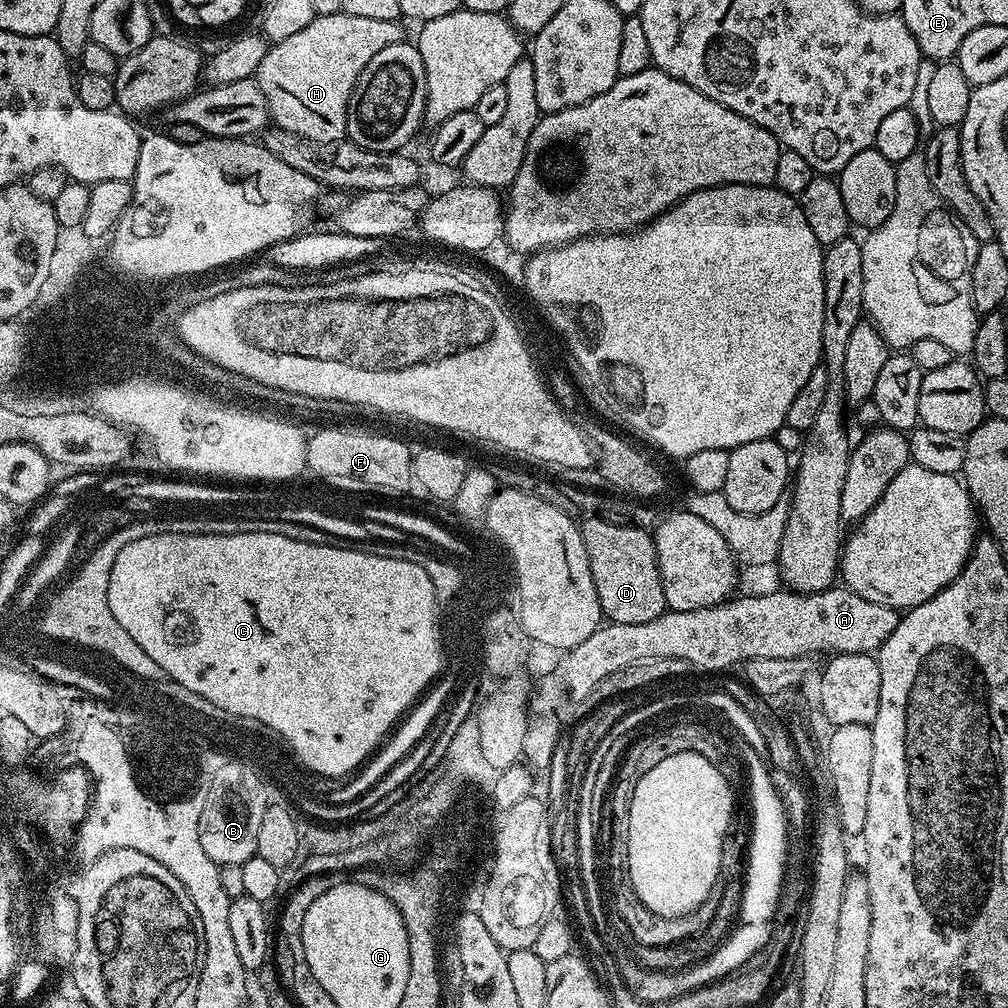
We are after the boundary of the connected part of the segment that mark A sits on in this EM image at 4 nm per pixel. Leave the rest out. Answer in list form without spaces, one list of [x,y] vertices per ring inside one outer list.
[[[833,586],[825,592],[794,592],[779,590],[768,592],[765,596],[740,596],[729,598],[723,604],[715,604],[709,608],[674,612],[665,610],[658,618],[651,622],[637,624],[601,623],[599,628],[586,638],[586,642],[578,642],[578,646],[567,649],[560,660],[560,676],[548,676],[540,684],[540,708],[548,712],[560,704],[564,696],[564,688],[572,691],[571,699],[582,699],[602,678],[614,674],[614,670],[622,670],[631,664],[647,662],[649,660],[665,660],[666,658],[682,658],[693,669],[705,668],[708,672],[720,672],[731,664],[743,665],[749,660],[757,658],[798,659],[811,657],[814,652],[828,652],[827,654],[854,654],[855,652],[875,653],[894,634],[900,616],[897,609],[890,606],[878,606],[878,602],[866,602],[866,598],[858,598],[849,588]]]

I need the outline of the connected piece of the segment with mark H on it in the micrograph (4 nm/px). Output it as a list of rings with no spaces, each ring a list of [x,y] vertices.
[[[342,11],[316,16],[306,30],[272,44],[254,77],[268,103],[271,123],[315,144],[341,143],[348,134],[348,100],[360,72],[378,50],[405,39],[402,25],[400,20],[358,18]]]

